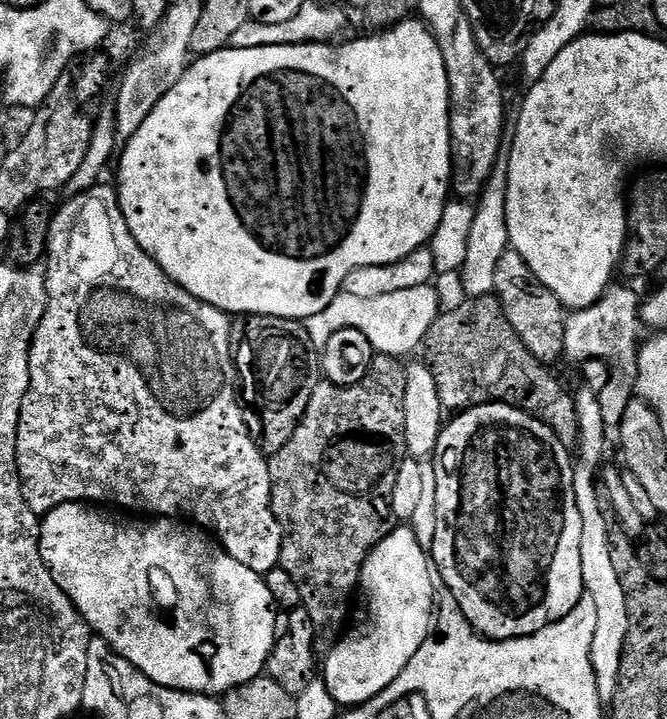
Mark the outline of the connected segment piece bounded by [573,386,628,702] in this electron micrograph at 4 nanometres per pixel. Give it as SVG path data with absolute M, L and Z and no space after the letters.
M584 386L582 390L573 393L575 409L578 413L579 442L576 447L577 462L573 465L575 505L582 517L582 578L587 599L594 602L594 606L601 613L602 627L594 634L592 643L592 665L598 682L600 699L611 702L616 697L624 647L628 637L626 594L622 590L622 582L618 582L618 570L614 570L614 558L610 558L609 521L606 522L602 512L602 500L598 487L598 473L601 467L602 452L604 450L603 436L606 429L601 418L600 404L597 393Z

